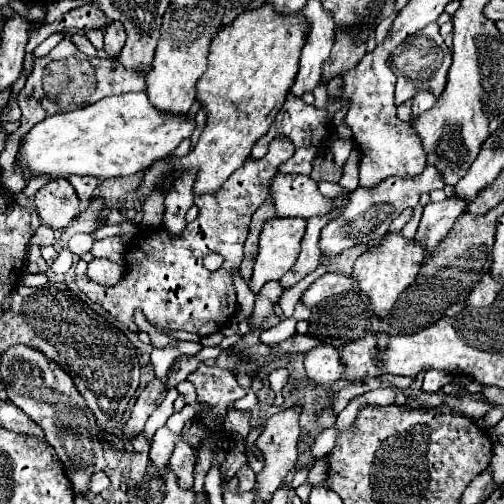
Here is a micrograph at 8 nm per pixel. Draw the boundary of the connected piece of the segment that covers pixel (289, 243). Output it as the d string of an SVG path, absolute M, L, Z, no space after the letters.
M269 219L259 235L259 253L251 277L251 289L257 293L267 281L281 279L291 265L295 265L295 259L299 257L299 243L303 239L305 221L303 219Z

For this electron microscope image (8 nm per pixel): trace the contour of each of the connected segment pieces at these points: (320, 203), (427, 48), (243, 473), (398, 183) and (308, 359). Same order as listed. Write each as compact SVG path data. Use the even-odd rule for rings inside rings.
M277 173L269 183L269 195L277 217L315 217L331 211L331 199L317 191L317 183L307 175Z
M431 23L423 31L417 31L411 39L401 43L395 53L391 55L391 69L397 75L397 89L395 89L395 103L401 105L411 99L419 91L429 91L433 95L441 95L445 89L445 79L441 79L441 69L451 67L451 51L439 35L439 25Z
M243 465L239 471L237 471L237 477L239 477L239 487L241 491L251 491L255 487L255 471L249 467L249 465Z
M427 165L425 171L417 177L389 177L389 179L381 181L379 185L375 185L373 189L357 187L351 193L351 201L345 207L345 211L337 219L327 223L327 227L321 231L321 241L319 241L321 253L337 255L359 241L369 241L369 239L377 239L377 237L385 235L391 221L397 219L403 213L403 209L415 207L419 203L421 193L429 193L433 189L443 189L443 187L445 187L443 175L439 173L439 169L435 165Z
M321 345L305 355L305 371L309 381L325 387L327 391L341 379L345 367L339 361L339 353L333 345Z

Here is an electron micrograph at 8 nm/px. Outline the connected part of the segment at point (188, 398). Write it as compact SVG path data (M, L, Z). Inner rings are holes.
M184 380L176 387L178 393L185 397L186 404L192 404L196 402L197 395L195 391L195 387L188 380Z

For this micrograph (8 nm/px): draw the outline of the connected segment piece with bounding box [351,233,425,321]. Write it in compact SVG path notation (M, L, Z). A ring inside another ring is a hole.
M387 233L379 247L369 249L369 253L361 255L355 261L351 277L355 279L359 293L369 299L371 311L375 313L377 319L381 319L381 321L387 319L387 315L395 307L401 293L415 283L423 259L425 259L423 249L415 241L405 239L401 233Z

